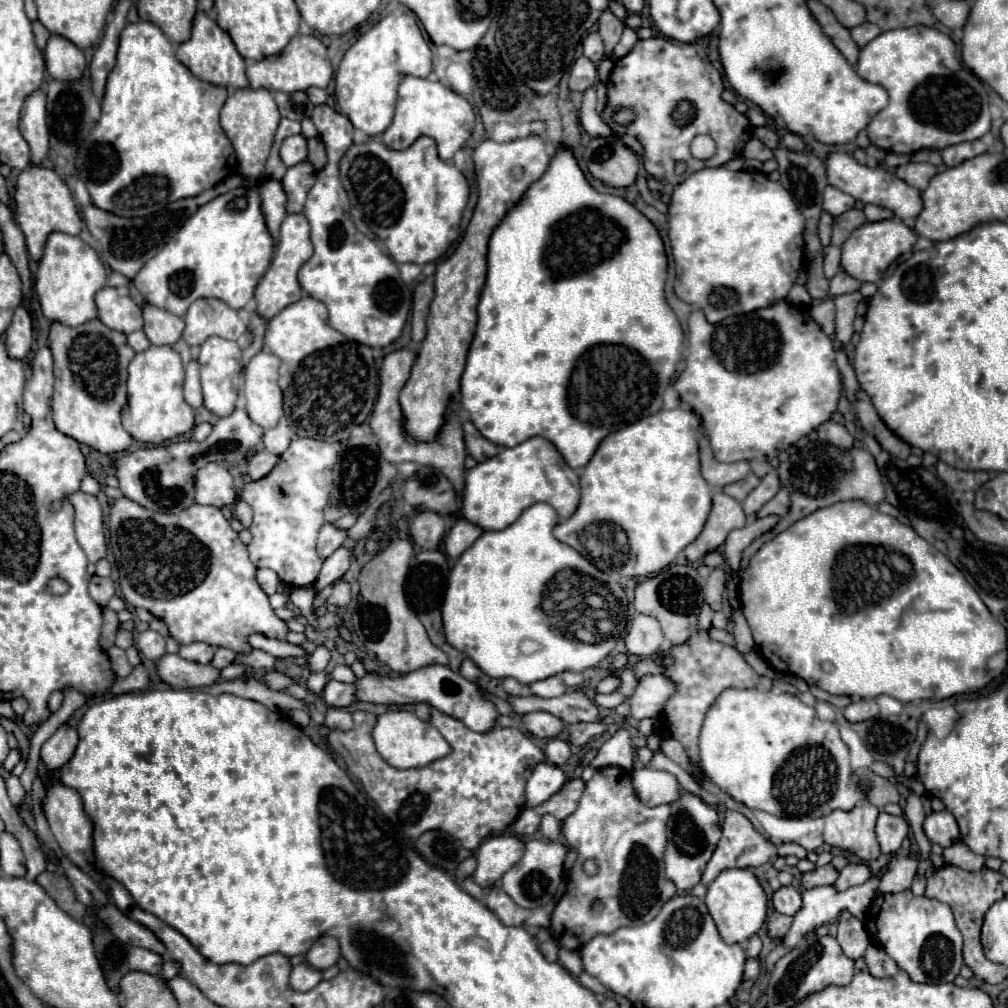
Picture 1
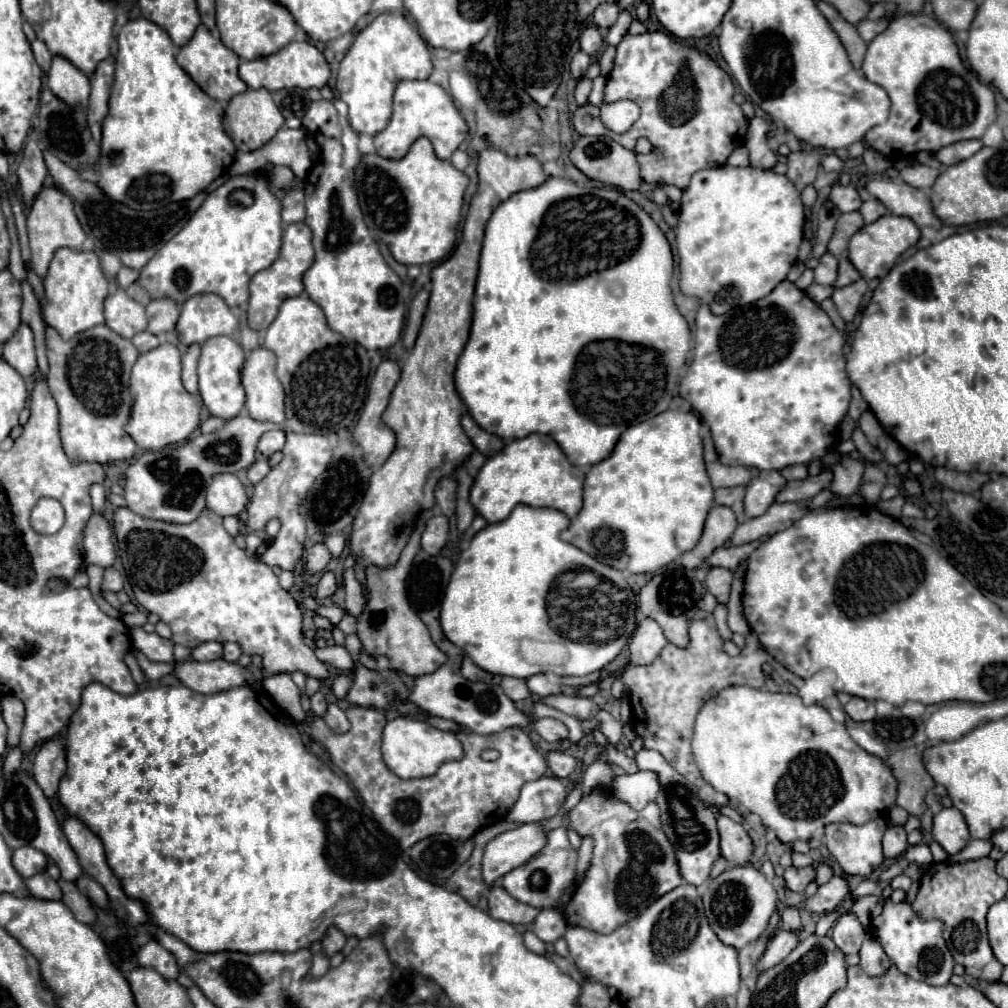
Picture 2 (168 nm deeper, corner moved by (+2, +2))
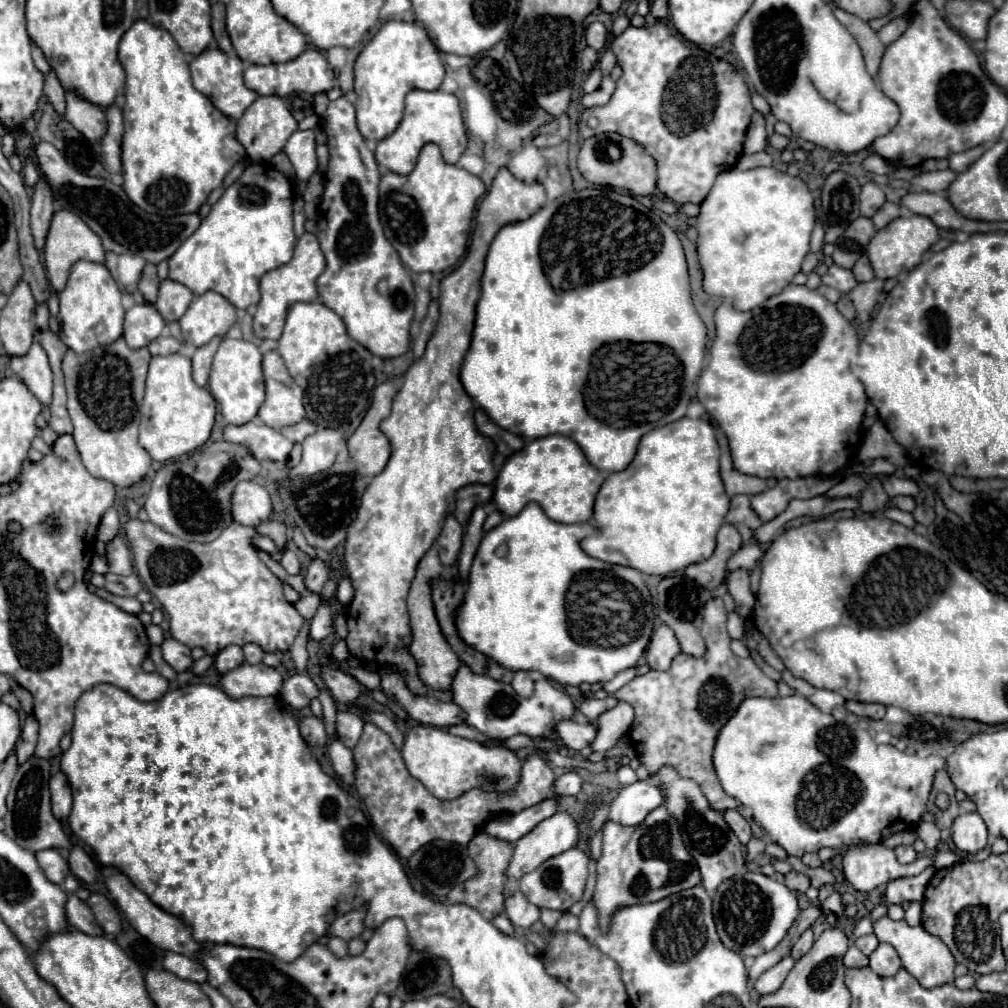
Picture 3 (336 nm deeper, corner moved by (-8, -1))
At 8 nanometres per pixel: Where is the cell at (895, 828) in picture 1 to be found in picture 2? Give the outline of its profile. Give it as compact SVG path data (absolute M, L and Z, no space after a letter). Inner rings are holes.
M889 827L885 831L883 853L887 859L899 859L907 847L909 847L909 843L907 843L907 833L903 827Z

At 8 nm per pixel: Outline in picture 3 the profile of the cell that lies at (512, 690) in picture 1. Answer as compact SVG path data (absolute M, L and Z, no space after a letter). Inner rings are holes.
M515 672L515 678L511 682L513 690L521 696L521 698L529 698L533 694L533 678L527 672Z

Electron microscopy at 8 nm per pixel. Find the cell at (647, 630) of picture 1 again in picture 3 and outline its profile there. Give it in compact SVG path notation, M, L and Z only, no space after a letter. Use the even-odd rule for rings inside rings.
M659 624L653 630L651 642L645 650L645 662L651 670L667 670L679 652L681 652L679 642L671 632L671 628L667 628L665 624Z

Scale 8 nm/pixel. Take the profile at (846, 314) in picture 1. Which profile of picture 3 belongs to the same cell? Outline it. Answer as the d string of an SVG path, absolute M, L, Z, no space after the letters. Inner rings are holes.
M879 278L865 282L865 284L857 284L847 296L853 302L855 310L857 310L857 320L859 322L867 322L871 318L871 310L877 304L877 298L883 290L883 282Z

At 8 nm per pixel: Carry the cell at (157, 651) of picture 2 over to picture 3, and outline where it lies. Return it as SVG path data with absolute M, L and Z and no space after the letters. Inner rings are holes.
M173 638L163 640L161 652L163 652L163 660L165 660L173 670L177 670L177 672L183 672L183 670L187 670L187 668L193 664L191 650L189 650L185 644L179 644L179 642L173 640Z

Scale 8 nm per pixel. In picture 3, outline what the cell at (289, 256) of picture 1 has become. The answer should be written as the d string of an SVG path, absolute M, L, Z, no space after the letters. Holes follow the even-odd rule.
M305 232L297 240L297 244L295 244L293 260L287 262L287 264L283 264L283 266L279 266L279 268L275 268L275 270L269 270L261 278L261 282L259 282L261 300L257 304L257 312L255 312L255 318L253 318L253 332L255 332L255 336L257 338L279 340L289 308L295 302L313 302L317 298L315 280L319 278L319 274L323 270L325 270L325 256L323 256L323 252L319 248L317 236L311 234L311 232Z

